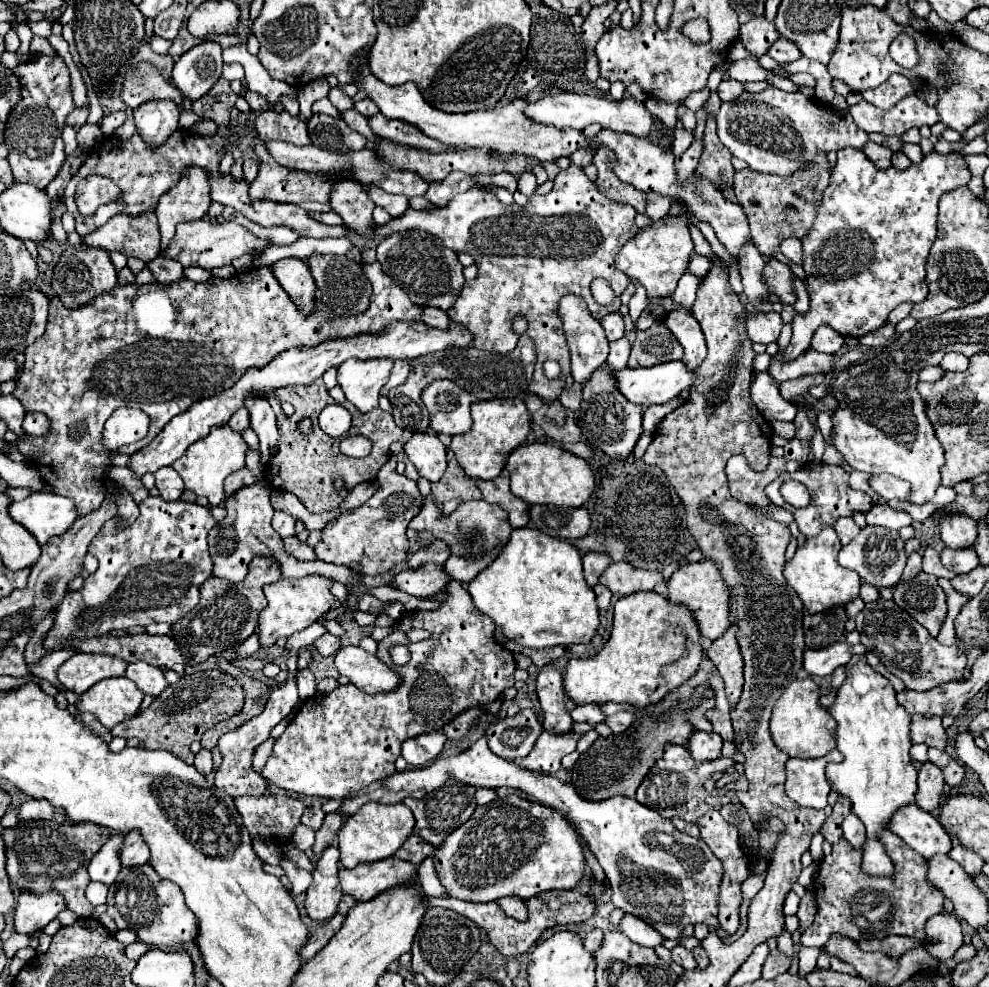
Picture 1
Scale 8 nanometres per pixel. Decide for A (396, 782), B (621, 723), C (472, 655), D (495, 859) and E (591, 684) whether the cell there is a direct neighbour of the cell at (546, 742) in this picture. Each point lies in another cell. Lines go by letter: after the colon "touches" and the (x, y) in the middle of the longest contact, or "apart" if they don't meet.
A: touches (532, 770)
B: apart
C: apart
D: apart
E: apart

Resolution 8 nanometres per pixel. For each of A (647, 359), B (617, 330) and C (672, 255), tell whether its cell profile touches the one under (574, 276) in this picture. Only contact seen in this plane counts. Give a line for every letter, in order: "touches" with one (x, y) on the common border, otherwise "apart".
A: apart
B: touches (608, 314)
C: touches (617, 255)

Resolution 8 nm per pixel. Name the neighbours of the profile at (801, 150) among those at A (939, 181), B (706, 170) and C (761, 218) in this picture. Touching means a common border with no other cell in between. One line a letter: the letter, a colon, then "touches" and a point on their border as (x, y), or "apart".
A: touches (850, 146)
B: touches (720, 140)
C: touches (789, 175)

